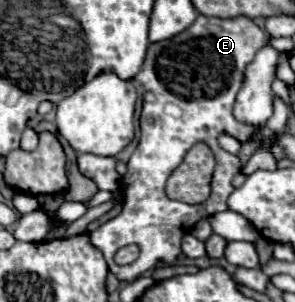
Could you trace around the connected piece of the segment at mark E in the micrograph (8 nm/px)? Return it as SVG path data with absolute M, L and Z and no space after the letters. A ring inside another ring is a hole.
M198 16L196 22L174 38L154 42L148 46L144 64L136 74L136 80L144 84L144 106L140 116L140 142L128 162L128 172L122 178L124 204L122 212L98 226L88 234L90 244L104 254L108 270L122 282L132 282L158 262L174 264L180 254L182 236L188 234L198 220L210 218L226 210L228 194L232 188L234 174L240 172L242 164L238 156L228 154L220 148L218 138L230 134L240 142L254 136L252 126L236 122L232 106L236 94L244 82L246 66L254 54L268 44L268 36L250 18L208 18ZM196 142L208 142L216 154L216 170L212 176L212 192L204 204L184 204L170 200L164 192L168 174L184 160L186 152ZM138 244L140 256L128 266L118 266L114 254L118 248Z

